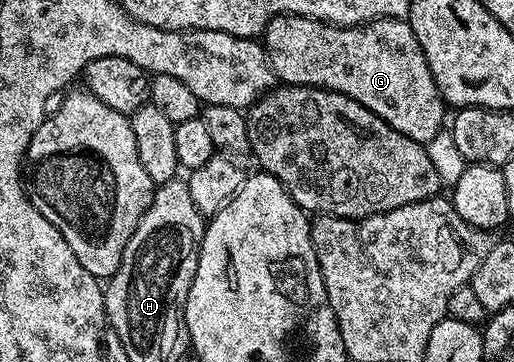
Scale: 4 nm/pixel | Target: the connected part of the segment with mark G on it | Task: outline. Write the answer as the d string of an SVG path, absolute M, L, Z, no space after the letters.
M277 16L268 22L264 47L282 84L306 84L344 94L423 146L443 131L448 105L405 19L373 20L356 28L339 28L307 16Z

